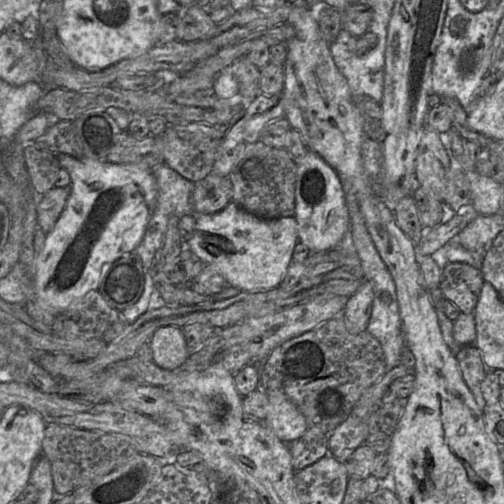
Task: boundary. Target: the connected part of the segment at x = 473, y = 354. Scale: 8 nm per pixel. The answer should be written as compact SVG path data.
M474 345L461 346L455 353L461 375L472 392L478 406L485 407L482 399L481 385L487 373L481 351Z

